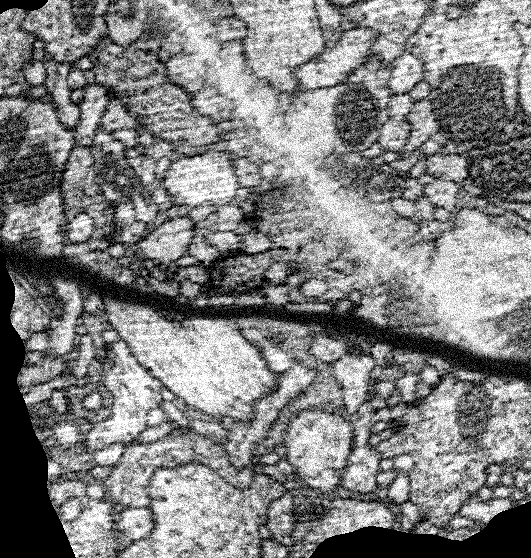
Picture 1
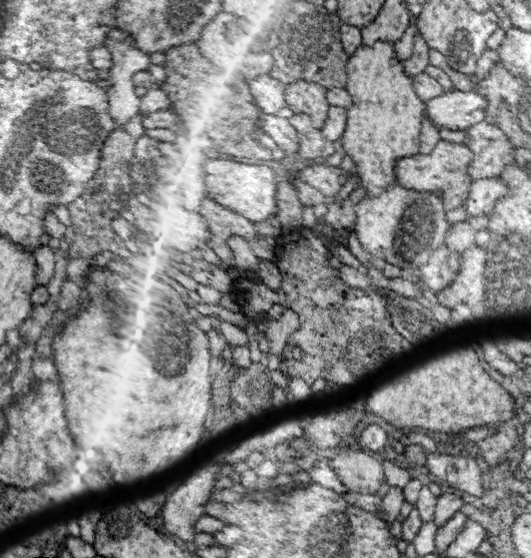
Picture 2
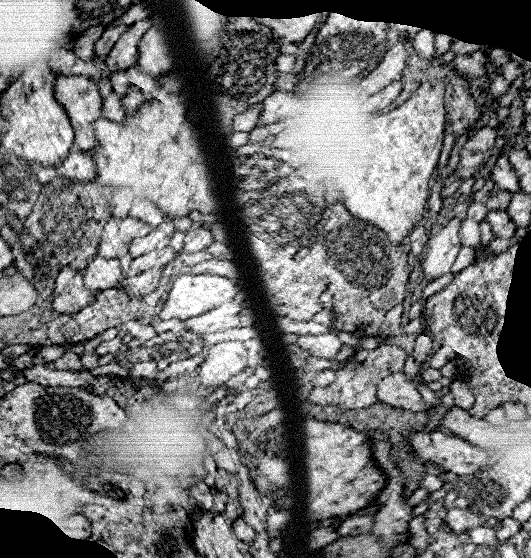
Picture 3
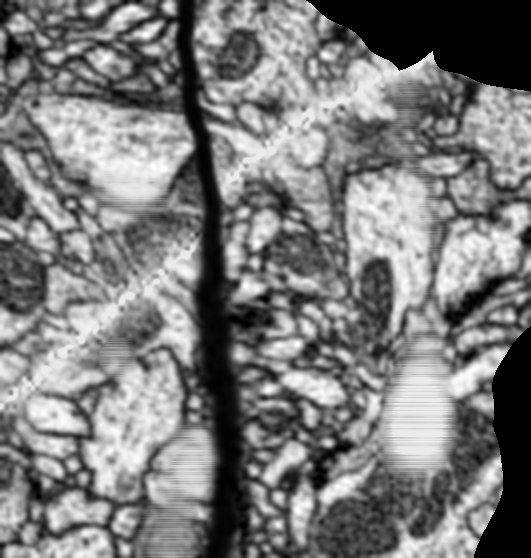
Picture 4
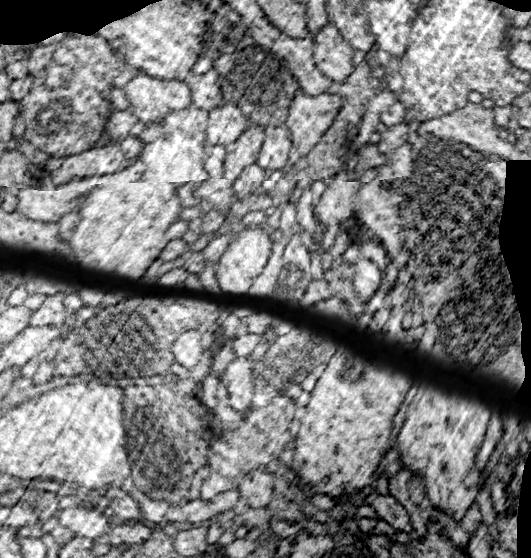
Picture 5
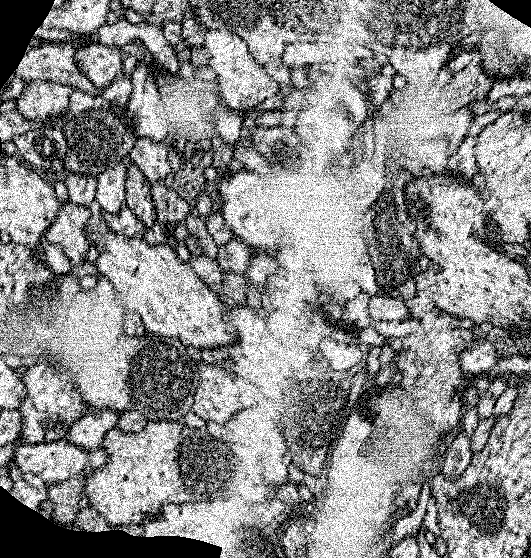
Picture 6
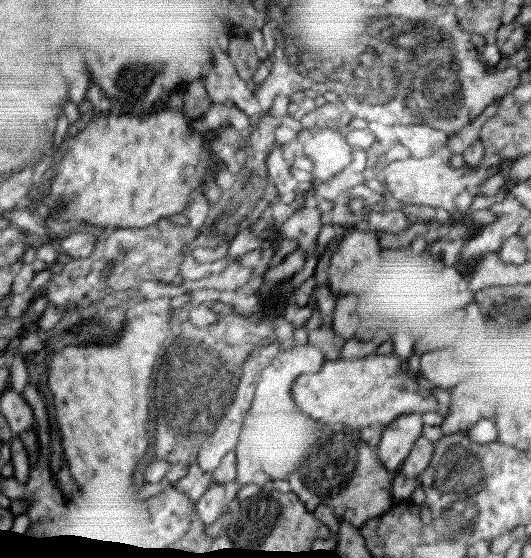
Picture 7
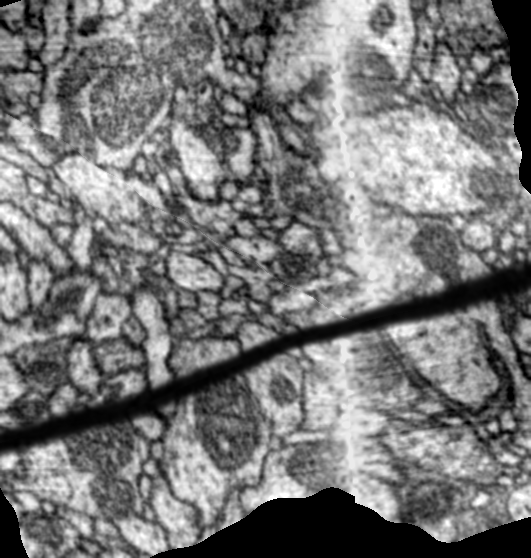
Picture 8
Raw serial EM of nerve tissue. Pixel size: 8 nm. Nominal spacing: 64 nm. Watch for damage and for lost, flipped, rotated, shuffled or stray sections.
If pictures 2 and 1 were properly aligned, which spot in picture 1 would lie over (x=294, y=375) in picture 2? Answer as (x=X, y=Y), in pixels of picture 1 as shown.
(x=318, y=305)

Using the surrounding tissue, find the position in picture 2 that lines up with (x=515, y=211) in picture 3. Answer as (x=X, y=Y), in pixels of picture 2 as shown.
(x=422, y=535)

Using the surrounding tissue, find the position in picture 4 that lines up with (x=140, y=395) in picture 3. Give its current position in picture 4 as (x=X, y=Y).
(x=337, y=457)

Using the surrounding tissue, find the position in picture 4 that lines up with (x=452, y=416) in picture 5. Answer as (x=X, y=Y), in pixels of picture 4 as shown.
(x=482, y=256)

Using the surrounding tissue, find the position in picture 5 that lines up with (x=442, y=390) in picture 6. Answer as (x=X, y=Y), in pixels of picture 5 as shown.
(x=221, y=487)

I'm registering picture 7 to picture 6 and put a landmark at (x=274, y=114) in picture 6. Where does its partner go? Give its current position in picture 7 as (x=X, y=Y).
(x=384, y=183)

